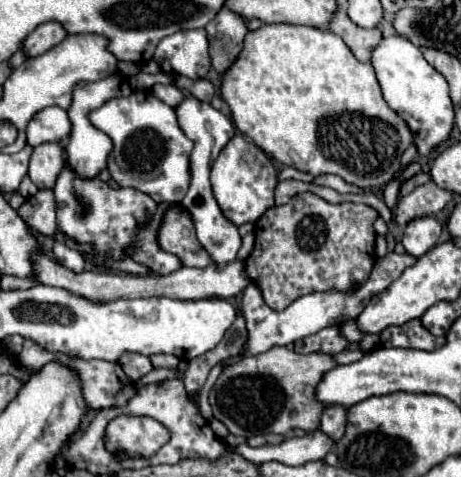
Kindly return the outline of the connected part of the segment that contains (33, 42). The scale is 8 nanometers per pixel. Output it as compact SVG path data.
M56 21L44 23L26 37L24 53L26 53L26 57L38 57L38 55L46 53L48 49L52 49L54 45L58 45L64 37L66 37L66 31L60 23L56 23Z

